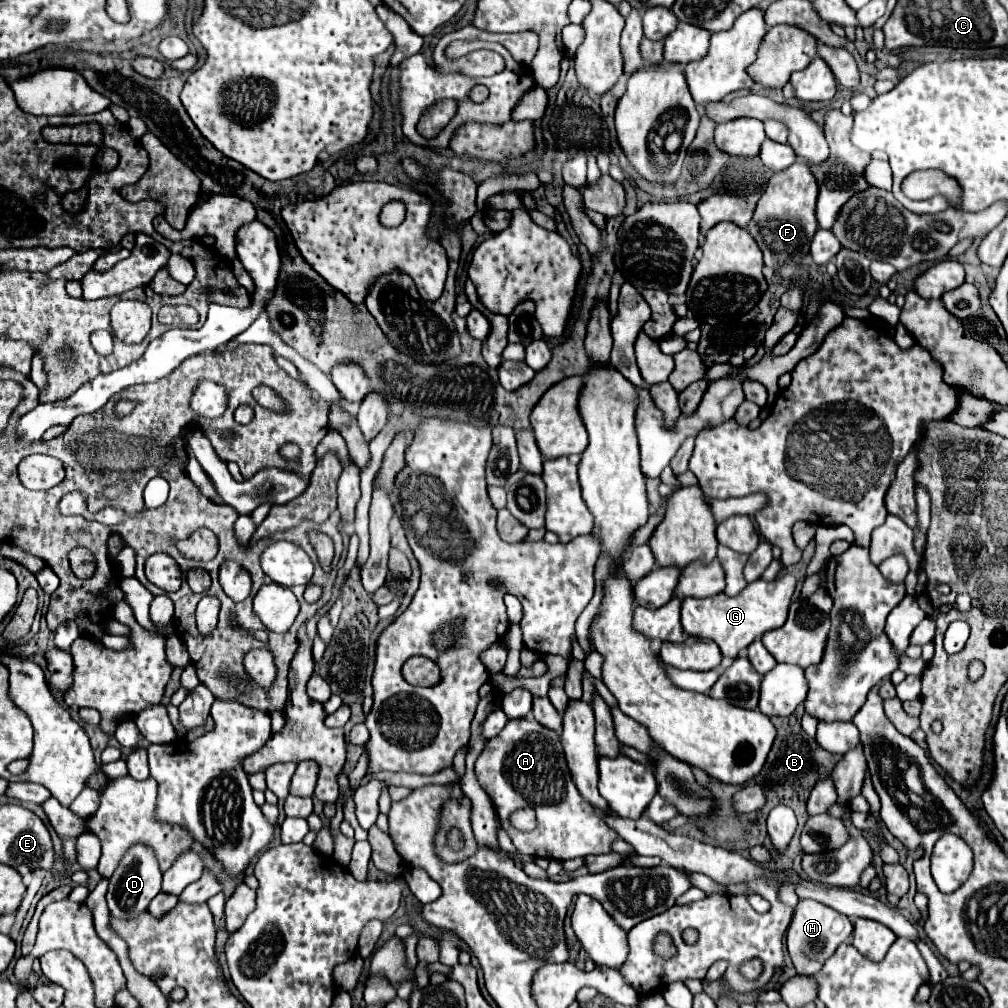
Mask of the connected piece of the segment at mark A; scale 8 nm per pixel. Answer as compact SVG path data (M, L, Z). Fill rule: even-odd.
M527 718L509 720L507 726L499 732L499 736L491 738L485 744L483 752L479 754L479 758L475 762L475 774L477 774L479 784L483 786L483 790L489 794L491 802L495 804L503 828L507 830L509 838L513 840L515 848L521 854L553 858L553 860L569 860L569 858L579 858L579 856L587 856L587 854L611 854L613 852L611 844L619 838L617 832L613 832L613 828L609 828L605 824L605 820L601 816L597 816L593 812L593 808L589 808L589 804L585 804L585 800L581 800L581 796L569 776L569 768L567 768L567 762L563 756L559 736L555 732L549 732L547 728L541 728L541 724L537 724L535 720L527 720ZM521 808L535 810L537 826L531 832L521 832L521 830L513 828L509 822L509 816Z

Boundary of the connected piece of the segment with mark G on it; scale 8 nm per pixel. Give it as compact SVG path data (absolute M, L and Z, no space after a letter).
M781 574L771 582L763 578L751 582L737 596L727 594L715 594L709 598L689 596L681 602L681 624L685 634L709 638L721 648L723 656L737 658L737 654L743 648L747 648L757 636L785 624L793 590L795 590L795 578L791 574Z

